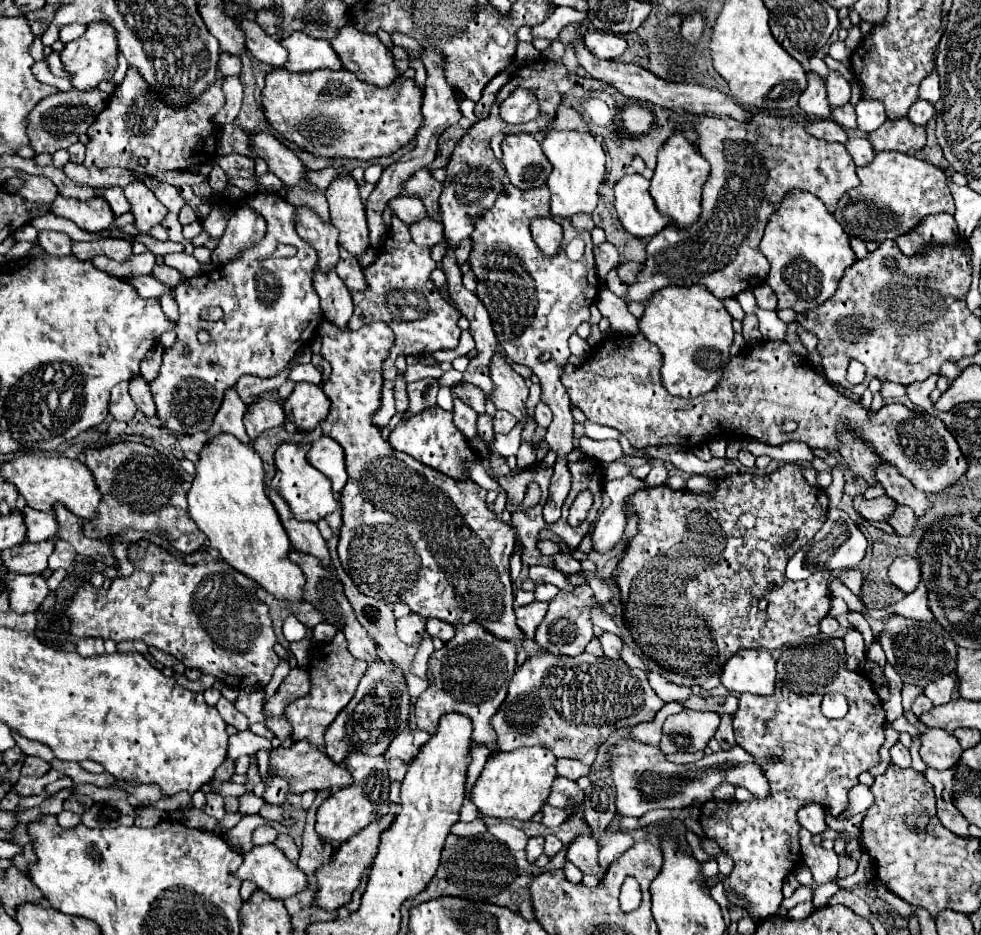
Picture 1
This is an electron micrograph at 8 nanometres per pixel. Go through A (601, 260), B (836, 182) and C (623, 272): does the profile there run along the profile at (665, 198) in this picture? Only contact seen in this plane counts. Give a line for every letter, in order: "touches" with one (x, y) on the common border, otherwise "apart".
A: apart
B: touches (702, 188)
C: apart

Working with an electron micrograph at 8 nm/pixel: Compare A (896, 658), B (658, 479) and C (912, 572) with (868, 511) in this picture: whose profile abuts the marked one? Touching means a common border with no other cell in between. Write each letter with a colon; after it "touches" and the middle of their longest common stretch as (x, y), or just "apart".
A: apart
B: apart
C: apart

